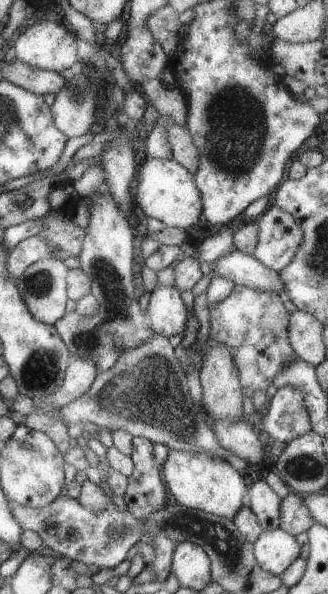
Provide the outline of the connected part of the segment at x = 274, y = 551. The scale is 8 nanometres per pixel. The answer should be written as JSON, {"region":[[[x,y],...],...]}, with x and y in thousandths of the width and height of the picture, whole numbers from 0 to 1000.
{"region":[[[857,889],[799,892],[768,914],[768,929],[784,951],[826,968],[854,970],[918,931],[899,904]]]}

